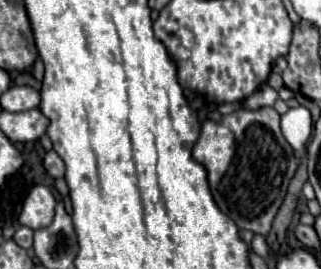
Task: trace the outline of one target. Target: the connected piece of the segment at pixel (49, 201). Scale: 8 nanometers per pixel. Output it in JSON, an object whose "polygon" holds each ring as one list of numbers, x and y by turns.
{"polygon":[[35,185,23,201,19,223,29,229,41,229,51,225,55,213,55,197,45,185]]}

